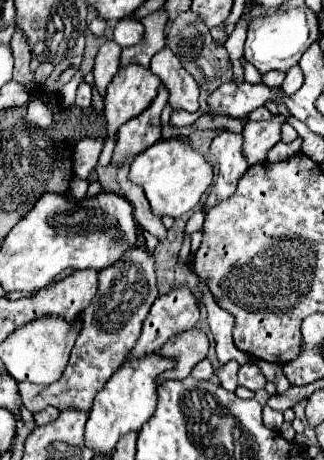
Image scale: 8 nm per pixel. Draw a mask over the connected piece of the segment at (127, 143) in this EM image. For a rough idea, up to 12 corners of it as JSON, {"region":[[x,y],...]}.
{"region":[[161,85],[153,103],[121,125],[113,167],[161,139],[159,115],[169,99]]}

